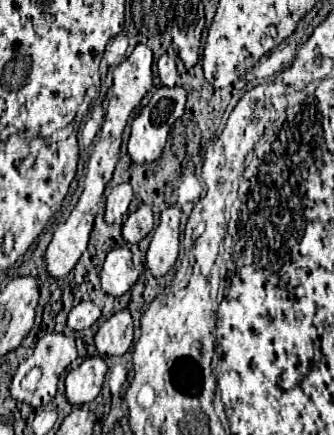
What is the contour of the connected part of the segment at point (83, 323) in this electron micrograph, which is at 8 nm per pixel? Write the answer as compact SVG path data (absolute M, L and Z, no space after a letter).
M82 301L78 303L70 313L68 313L68 327L72 331L84 331L88 329L98 317L102 315L100 307L92 301Z

